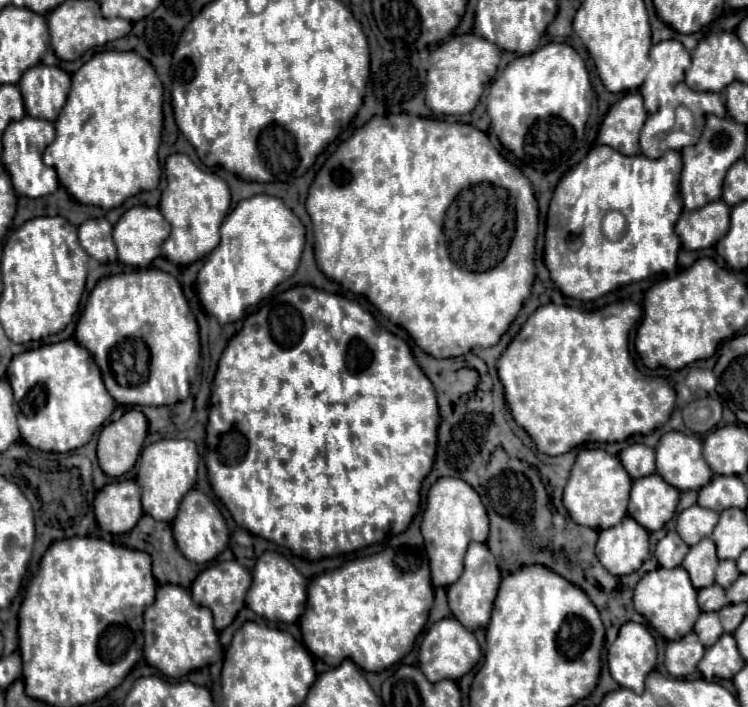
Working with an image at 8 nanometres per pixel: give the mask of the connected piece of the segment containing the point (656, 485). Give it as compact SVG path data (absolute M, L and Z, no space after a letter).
M656 473L634 481L630 491L628 515L634 517L646 531L658 531L666 521L672 519L680 491L662 481Z

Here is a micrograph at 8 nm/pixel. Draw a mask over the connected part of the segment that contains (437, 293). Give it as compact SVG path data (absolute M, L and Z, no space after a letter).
M408 113L374 116L364 127L356 129L352 137L346 139L336 149L334 155L330 155L330 159L316 173L316 179L312 183L312 197L308 191L306 209L308 209L308 213L312 211L314 237L318 241L316 263L328 279L340 283L344 289L348 289L354 294L366 297L384 317L388 317L392 323L404 327L410 333L410 337L416 341L416 345L432 357L460 357L460 355L466 355L468 351L472 351L474 347L492 347L500 341L500 337L508 331L510 323L520 313L522 303L530 297L530 289L532 289L536 277L534 251L538 232L537 201L530 181L524 177L522 171L520 171L520 175L516 175L518 171L520 169L516 165L508 163L492 147L492 143L488 141L488 135L478 131L472 125L436 121L436 119L408 115Z

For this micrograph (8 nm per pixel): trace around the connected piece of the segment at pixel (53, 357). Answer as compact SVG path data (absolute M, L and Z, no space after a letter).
M74 339L44 345L12 359L8 381L18 405L18 425L22 439L40 451L66 453L86 445L112 415L116 401L106 393L102 375L90 353Z

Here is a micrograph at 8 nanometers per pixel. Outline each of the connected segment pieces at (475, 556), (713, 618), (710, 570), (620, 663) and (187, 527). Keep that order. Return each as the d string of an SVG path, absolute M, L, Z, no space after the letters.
M472 543L466 551L464 559L464 573L460 579L448 587L448 603L452 609L452 615L470 631L476 631L480 627L486 627L492 613L492 603L498 593L498 585L502 581L502 573L496 565L494 555L484 543Z
M700 613L694 625L694 633L698 633L698 639L702 641L702 645L706 647L714 645L714 641L718 641L718 637L724 633L718 613Z
M704 537L700 543L692 545L688 555L682 561L682 567L688 571L692 585L696 589L714 585L714 571L718 567L714 541L710 537Z
M626 623L608 649L610 675L620 687L644 691L644 679L656 665L656 643L646 625Z
M192 489L180 505L180 511L172 523L172 531L174 531L174 539L178 549L182 551L182 555L190 561L196 563L208 563L212 559L216 559L226 547L228 547L228 529L226 529L226 521L222 517L222 513L218 511L218 507L198 489Z

